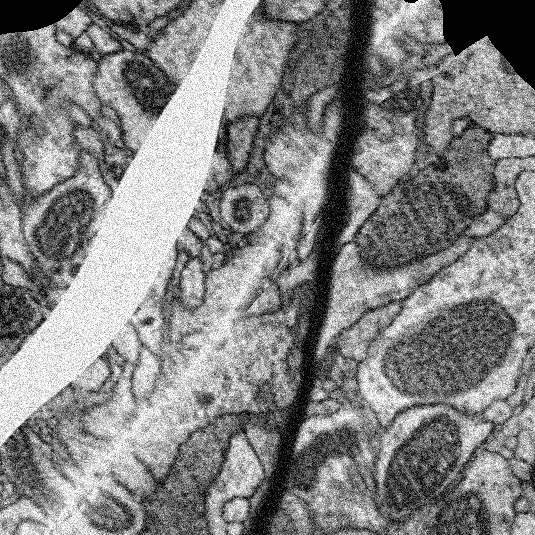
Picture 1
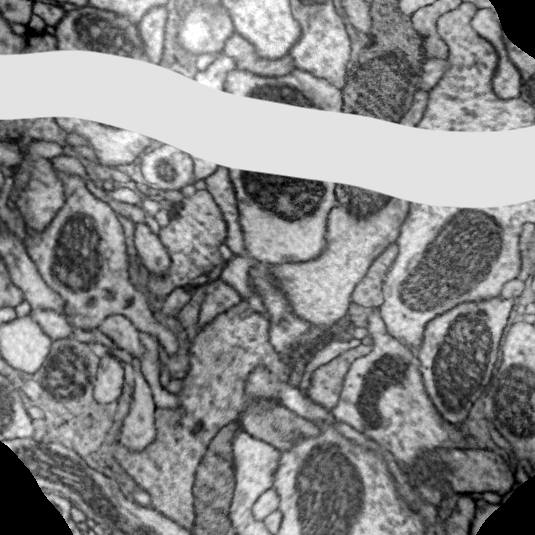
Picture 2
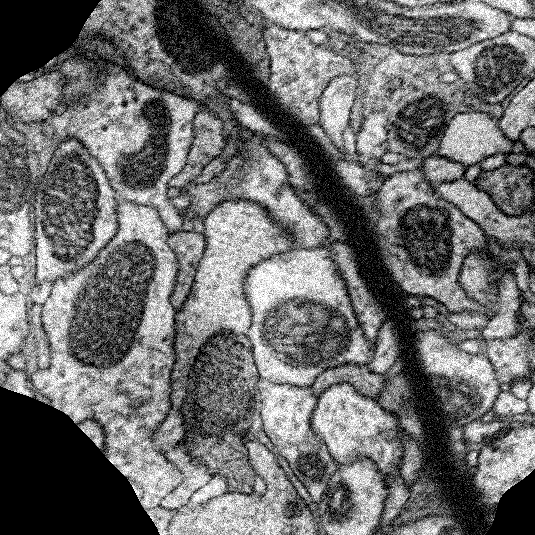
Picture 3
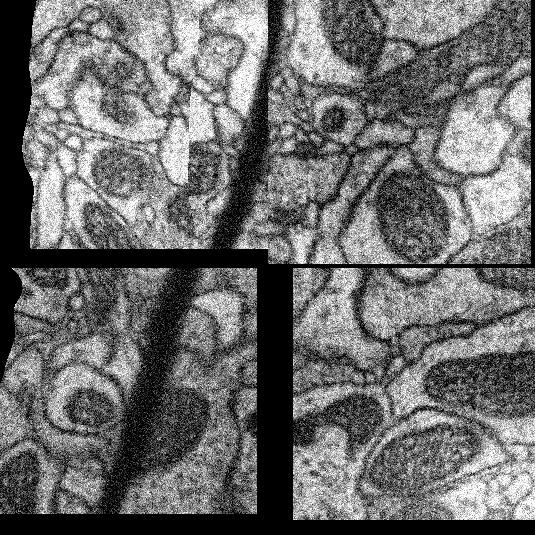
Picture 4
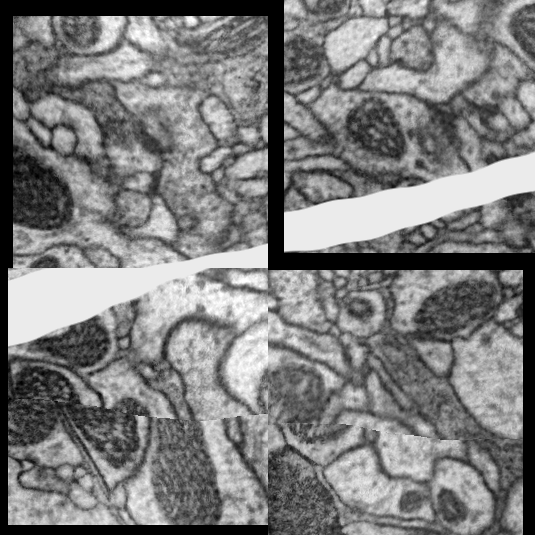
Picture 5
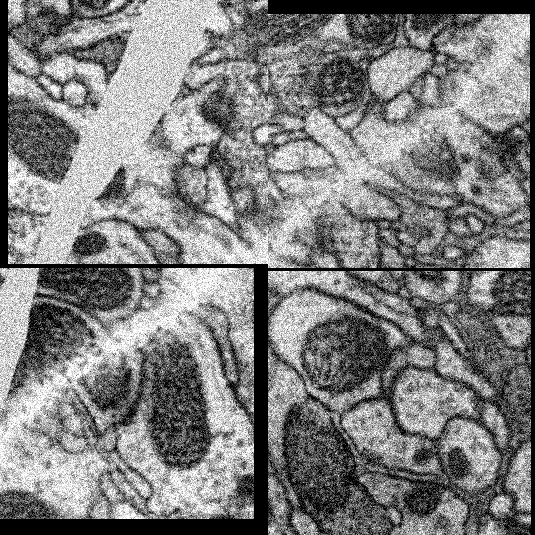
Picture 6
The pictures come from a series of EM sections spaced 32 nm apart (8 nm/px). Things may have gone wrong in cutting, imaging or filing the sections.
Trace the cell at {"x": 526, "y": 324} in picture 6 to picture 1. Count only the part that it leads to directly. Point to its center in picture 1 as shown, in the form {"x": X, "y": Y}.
{"x": 241, "y": 132}

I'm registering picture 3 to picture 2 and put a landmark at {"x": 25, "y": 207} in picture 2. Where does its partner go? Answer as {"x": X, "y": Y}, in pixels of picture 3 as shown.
{"x": 495, "y": 265}

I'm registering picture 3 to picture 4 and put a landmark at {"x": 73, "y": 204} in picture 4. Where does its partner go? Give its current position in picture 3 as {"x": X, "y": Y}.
{"x": 489, "y": 12}

